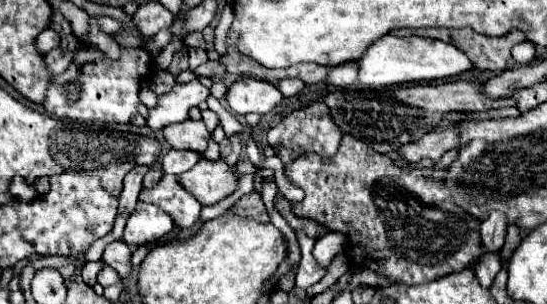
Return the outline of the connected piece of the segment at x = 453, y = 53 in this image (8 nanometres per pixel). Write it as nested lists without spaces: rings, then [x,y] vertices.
[[[385,35],[375,41],[359,61],[359,83],[367,87],[385,87],[397,83],[435,81],[461,75],[473,69],[469,57],[451,43],[443,43],[429,37],[393,37]]]

